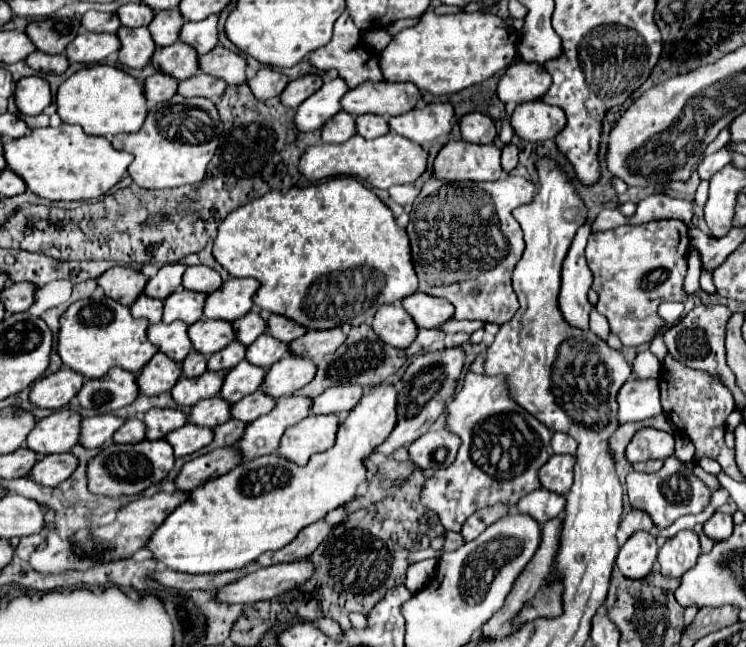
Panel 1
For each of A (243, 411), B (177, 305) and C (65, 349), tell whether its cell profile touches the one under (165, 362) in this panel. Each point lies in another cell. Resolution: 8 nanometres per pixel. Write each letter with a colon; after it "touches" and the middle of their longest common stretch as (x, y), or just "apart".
A: apart
B: apart
C: touches (147, 362)

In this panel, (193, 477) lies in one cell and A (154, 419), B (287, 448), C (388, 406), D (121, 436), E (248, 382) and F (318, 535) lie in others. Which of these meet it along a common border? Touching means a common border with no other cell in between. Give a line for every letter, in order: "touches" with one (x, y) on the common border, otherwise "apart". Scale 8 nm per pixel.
A: apart
B: apart
C: touches (217, 476)
D: apart
E: apart
F: apart

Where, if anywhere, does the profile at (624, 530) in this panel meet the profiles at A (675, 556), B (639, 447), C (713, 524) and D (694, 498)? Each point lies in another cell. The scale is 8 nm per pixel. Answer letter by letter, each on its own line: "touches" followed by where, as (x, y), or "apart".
A: apart
B: apart
C: apart
D: touches (648, 515)

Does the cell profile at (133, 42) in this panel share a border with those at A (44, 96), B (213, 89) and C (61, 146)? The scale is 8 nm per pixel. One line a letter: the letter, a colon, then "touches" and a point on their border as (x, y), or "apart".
A: apart
B: apart
C: apart

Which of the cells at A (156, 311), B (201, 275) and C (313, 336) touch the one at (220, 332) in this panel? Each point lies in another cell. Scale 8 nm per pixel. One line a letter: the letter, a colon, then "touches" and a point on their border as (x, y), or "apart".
A: apart
B: apart
C: apart

